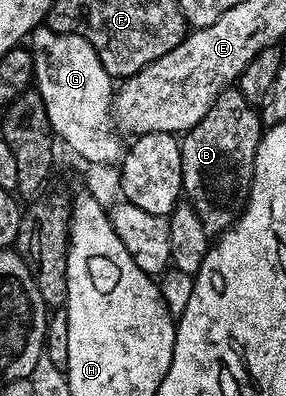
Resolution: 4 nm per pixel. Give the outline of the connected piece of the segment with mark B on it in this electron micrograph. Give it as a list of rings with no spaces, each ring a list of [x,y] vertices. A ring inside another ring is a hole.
[[[237,87],[219,94],[216,102],[181,137],[182,190],[185,199],[196,210],[208,234],[221,234],[231,228],[250,198],[254,163],[264,127],[259,109],[250,104]]]

